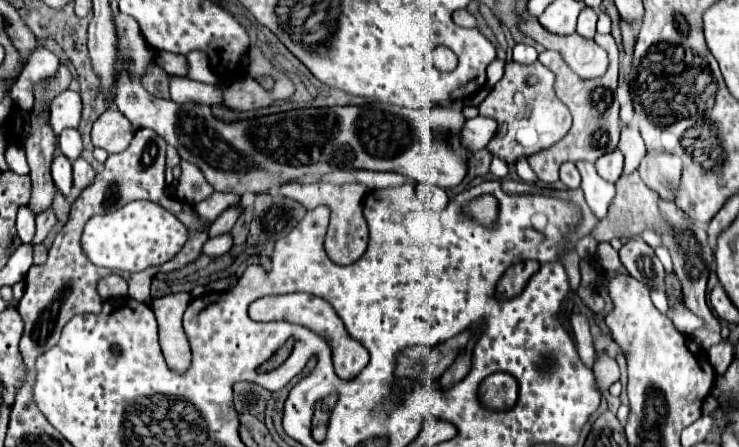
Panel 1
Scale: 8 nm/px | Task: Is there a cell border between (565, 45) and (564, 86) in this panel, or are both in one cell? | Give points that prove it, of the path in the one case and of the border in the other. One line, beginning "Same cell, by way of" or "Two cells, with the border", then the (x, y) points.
Two cells, with the border (545, 49), (559, 52), (563, 60), (568, 64), (568, 67), (571, 67), (571, 70), (577, 74)

